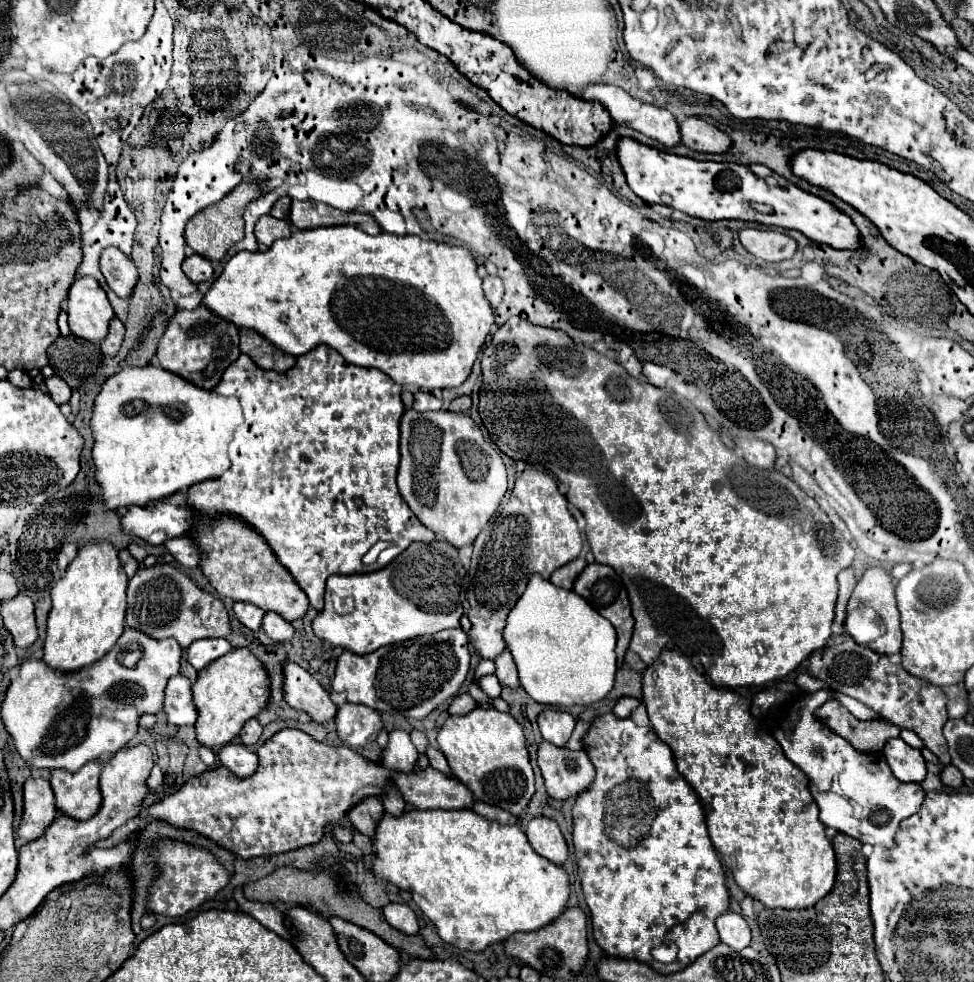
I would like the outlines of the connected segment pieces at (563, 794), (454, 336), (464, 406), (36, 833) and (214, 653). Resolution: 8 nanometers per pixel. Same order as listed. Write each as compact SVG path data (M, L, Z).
M542 742L538 748L538 766L542 770L546 790L554 800L578 796L594 780L594 766L584 750L574 752Z
M330 226L330 228L314 228L314 230L298 230L290 238L276 240L266 252L238 252L234 254L228 264L224 266L222 274L214 280L212 288L204 296L204 306L212 308L218 316L232 320L240 328L252 328L260 332L266 340L272 340L276 348L300 356L312 350L318 344L326 344L338 350L350 364L376 368L388 374L396 384L402 386L416 386L420 390L434 390L434 388L454 388L460 386L472 372L476 362L478 350L484 346L486 336L490 334L490 326L494 324L494 312L490 302L482 292L482 278L476 274L476 262L472 254L464 246L448 246L434 240L422 240L420 236L396 236L382 232L378 236L370 236L356 226Z
M460 396L460 398L454 398L448 408L450 408L450 412L468 412L470 406L472 406L470 396Z
M30 776L24 786L24 816L18 828L18 836L32 842L44 834L44 830L56 820L58 808L50 780Z
M208 638L208 640L196 640L188 646L188 662L196 668L202 670L208 666L212 660L224 656L230 652L232 646L228 644L226 638Z

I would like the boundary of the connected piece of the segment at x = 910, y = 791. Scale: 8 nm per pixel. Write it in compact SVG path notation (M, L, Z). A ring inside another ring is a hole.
M828 690L806 694L772 726L772 734L782 744L788 760L798 764L810 778L810 792L818 804L818 818L822 824L848 834L862 844L892 848L896 844L894 834L898 824L920 810L924 790L920 784L900 784L880 754L852 750L846 740L824 728L814 712L826 700L830 700Z

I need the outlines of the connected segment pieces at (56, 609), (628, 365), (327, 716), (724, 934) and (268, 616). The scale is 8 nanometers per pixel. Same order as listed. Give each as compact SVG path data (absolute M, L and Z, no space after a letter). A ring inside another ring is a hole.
M92 540L80 546L76 558L52 588L44 662L56 670L74 672L102 658L124 630L126 588L128 576L122 570L118 552L108 540Z
M616 356L616 362L618 362L620 366L624 366L624 370L626 370L630 376L634 376L634 378L638 378L638 376L642 374L642 364L638 362L636 356L630 356L626 362L620 362L620 358Z
M286 662L284 676L284 694L292 708L308 712L318 724L334 722L338 708L330 700L328 690L324 690L312 674L308 674L296 662Z
M726 912L716 920L720 940L734 950L742 950L750 944L750 926L740 914Z
M266 612L266 614L264 614L262 628L264 628L264 632L266 632L272 640L276 640L276 642L286 642L286 640L290 640L292 634L294 634L292 624L286 622L286 620L282 620L282 616L276 614L276 612Z

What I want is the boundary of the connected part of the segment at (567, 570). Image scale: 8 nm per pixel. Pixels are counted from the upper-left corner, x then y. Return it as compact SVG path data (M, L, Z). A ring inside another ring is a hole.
M578 556L576 560L572 560L572 562L564 564L564 566L562 566L562 568L558 568L556 572L552 572L550 582L552 582L552 584L556 584L556 586L560 586L560 588L570 590L570 588L574 586L576 576L584 570L584 566L586 566L586 560L584 560L582 556Z

